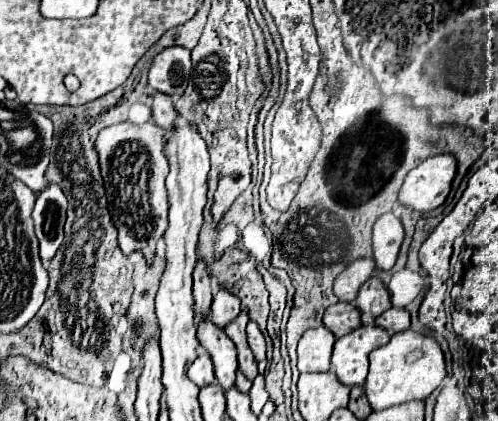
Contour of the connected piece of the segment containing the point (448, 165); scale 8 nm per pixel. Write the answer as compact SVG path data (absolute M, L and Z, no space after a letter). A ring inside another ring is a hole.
M439 154L423 160L407 174L399 194L401 204L421 214L435 210L447 200L455 174L457 160L451 154Z

